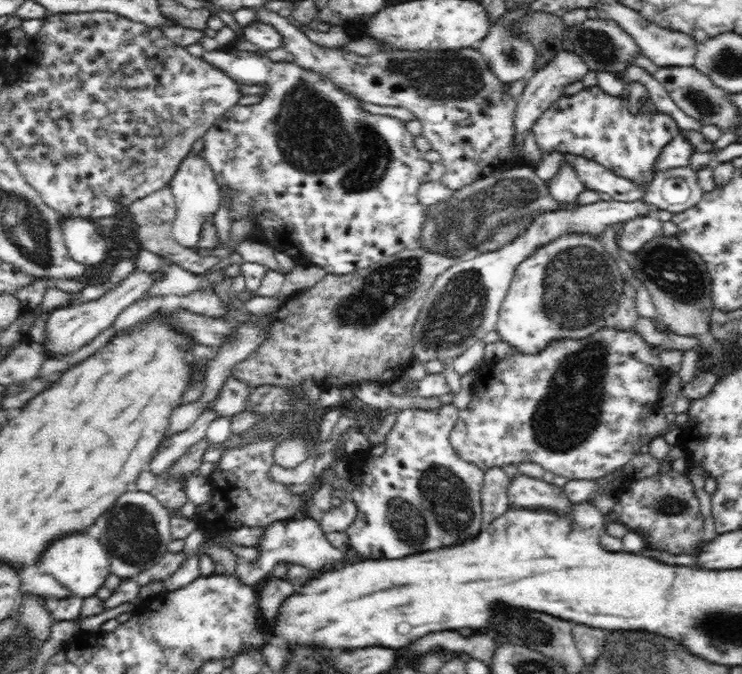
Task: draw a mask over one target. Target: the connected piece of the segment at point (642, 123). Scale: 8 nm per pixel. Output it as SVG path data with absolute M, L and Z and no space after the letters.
M597 84L591 88L584 88L578 94L569 97L561 97L554 102L538 120L532 125L532 132L539 149L545 153L561 152L586 157L587 160L596 162L612 173L639 184L646 186L646 190L655 178L655 165L658 154L662 148L680 135L680 127L676 124L674 118L668 114L663 114L660 110L657 112L648 112L639 108L638 114L630 112L630 100L623 97L614 97L600 89Z

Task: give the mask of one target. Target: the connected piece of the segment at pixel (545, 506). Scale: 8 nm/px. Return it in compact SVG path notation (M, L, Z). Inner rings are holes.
M518 475L510 480L508 486L508 499L516 509L530 509L532 511L556 512L556 515L564 517L573 510L573 502L566 497L562 488L543 481Z

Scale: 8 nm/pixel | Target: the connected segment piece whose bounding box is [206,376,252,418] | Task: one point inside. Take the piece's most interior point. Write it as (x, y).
(231, 399)

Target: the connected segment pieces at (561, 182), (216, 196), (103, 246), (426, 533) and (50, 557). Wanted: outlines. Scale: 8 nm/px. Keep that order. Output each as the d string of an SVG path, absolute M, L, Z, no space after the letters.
M565 163L561 170L548 182L550 194L558 202L569 202L569 205L562 205L561 208L578 207L577 203L580 192L585 190L585 186L578 179L576 169Z
M191 152L186 154L186 157L182 158L182 162L177 165L179 170L170 180L169 185L176 203L176 216L172 234L184 248L196 249L196 244L198 244L200 234L202 234L202 226L206 222L213 222L214 214L216 214L218 206L220 206L221 186L218 184L212 167L201 157L200 152L198 155L192 155Z
M59 217L59 225L71 257L95 271L103 262L110 262L110 247L90 218Z
M452 403L442 405L434 410L418 409L418 408L406 408L399 410L396 421L387 434L385 440L386 449L380 456L373 457L369 450L361 451L356 456L346 457L344 459L346 463L346 473L350 474L350 480L361 482L354 491L352 491L348 498L352 499L356 503L358 508L358 515L354 520L354 523L347 529L347 538L349 539L348 547L354 549L356 553L360 554L363 559L367 560L393 560L398 558L410 557L412 554L421 554L439 550L446 546L456 546L456 544L464 544L468 540L472 540L474 536L478 536L483 526L483 509L481 503L481 488L484 482L484 471L478 468L473 462L466 462L464 458L458 456L453 446L450 444L449 436L453 432L454 426L456 426L460 409L458 409Z
M75 533L61 537L58 541L43 553L38 560L44 573L53 577L61 586L64 586L71 595L81 599L90 598L97 594L98 589L104 586L104 582L111 574L110 561L106 550L99 540L95 540L86 533Z

